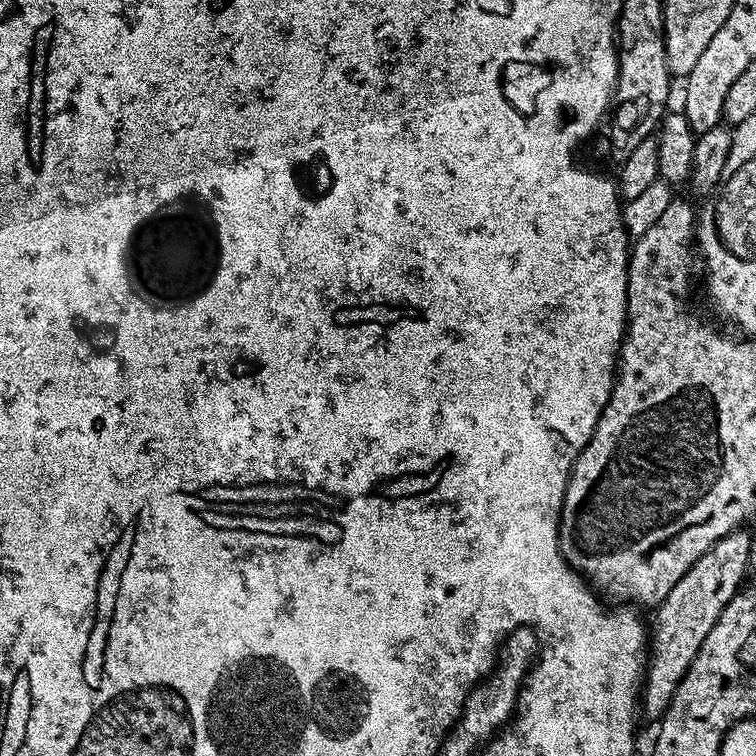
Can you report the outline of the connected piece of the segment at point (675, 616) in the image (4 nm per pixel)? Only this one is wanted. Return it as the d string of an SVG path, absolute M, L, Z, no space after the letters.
M737 530L726 534L666 594L664 601L655 609L656 621L650 624L650 647L646 653L646 679L642 684L642 712L659 721L674 698L674 690L678 690L678 682L694 662L694 654L706 642L706 634L714 630L714 622L722 614L722 610L736 597L745 583L744 572L749 571L748 555L750 554L750 535L747 531Z

